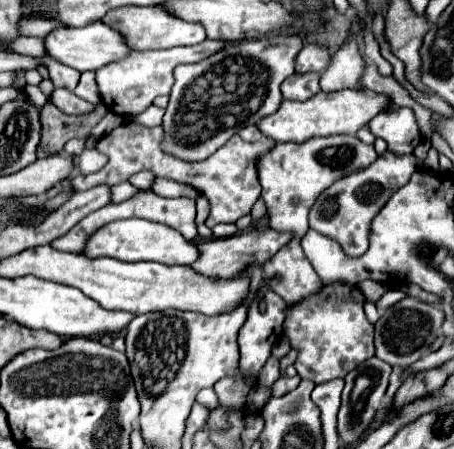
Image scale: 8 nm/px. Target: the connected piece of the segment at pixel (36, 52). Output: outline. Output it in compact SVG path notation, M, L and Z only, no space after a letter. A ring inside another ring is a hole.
M23 36L13 40L9 46L5 46L5 50L15 52L15 54L27 54L27 56L45 56L47 52L43 50L43 38L33 38L33 36Z

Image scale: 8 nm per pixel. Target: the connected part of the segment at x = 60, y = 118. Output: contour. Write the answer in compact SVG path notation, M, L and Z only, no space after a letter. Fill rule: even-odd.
M43 80L39 84L41 92L47 96L47 104L41 108L41 142L39 142L39 154L51 156L63 152L63 146L71 138L87 138L91 128L107 114L107 108L101 104L95 108L93 114L83 114L83 116L65 116L57 106L51 104L49 96L53 90L51 80Z

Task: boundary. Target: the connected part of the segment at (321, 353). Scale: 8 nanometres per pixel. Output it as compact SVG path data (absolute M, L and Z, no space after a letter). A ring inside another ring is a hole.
M329 284L311 298L287 310L283 332L289 338L291 346L301 352L295 368L303 380L321 384L333 378L345 378L345 374L355 366L375 356L373 324L365 318L363 304L365 296L357 286Z

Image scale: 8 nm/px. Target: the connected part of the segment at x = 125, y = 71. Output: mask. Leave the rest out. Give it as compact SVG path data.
M205 40L195 46L167 48L167 50L149 50L149 52L131 52L125 60L111 62L97 70L97 86L101 90L101 102L115 114L129 116L139 114L151 106L153 98L169 94L173 86L173 68L183 62L201 62L203 58L219 52L227 42L221 40Z

